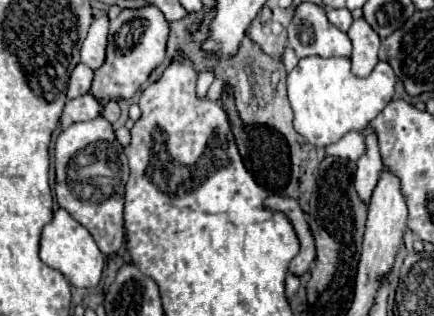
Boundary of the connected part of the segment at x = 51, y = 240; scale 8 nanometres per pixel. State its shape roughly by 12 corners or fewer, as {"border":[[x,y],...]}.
{"border":[[64,209],[42,231],[40,259],[74,287],[100,283],[104,255]]}

